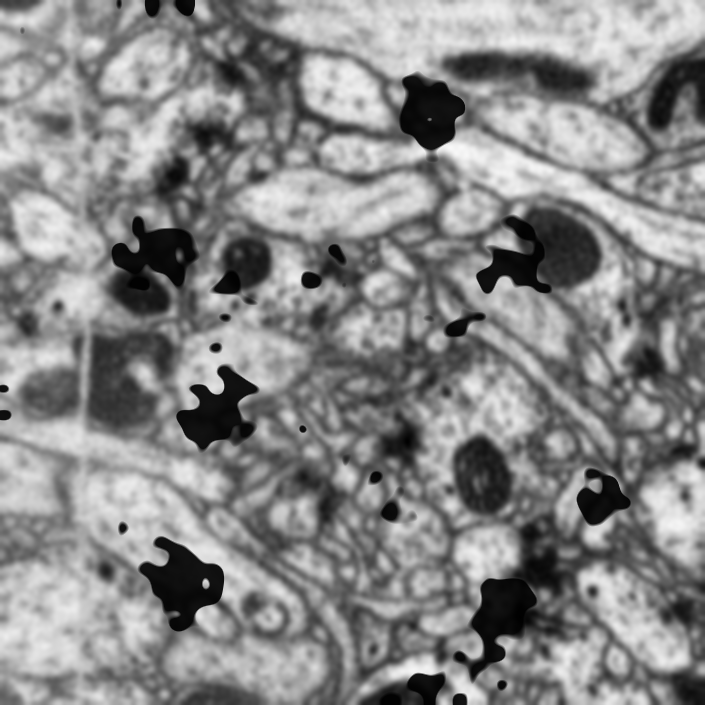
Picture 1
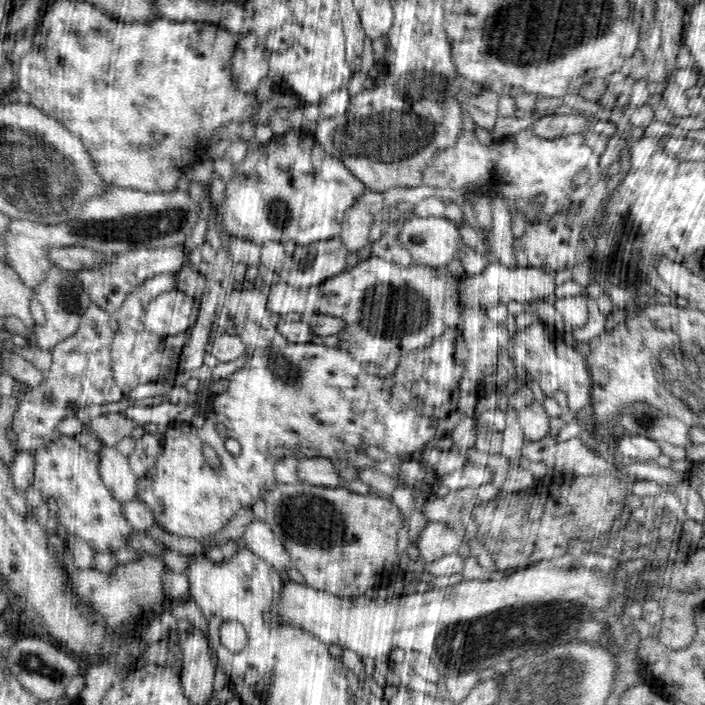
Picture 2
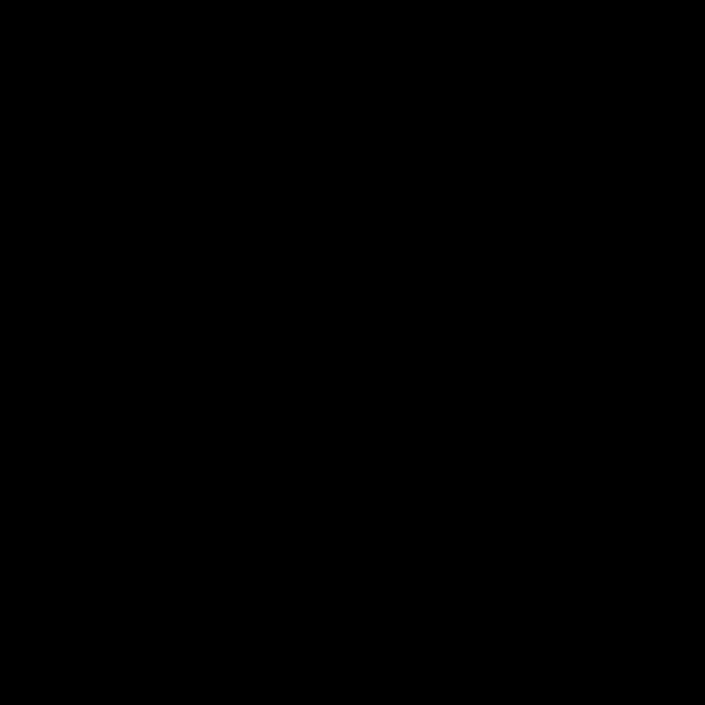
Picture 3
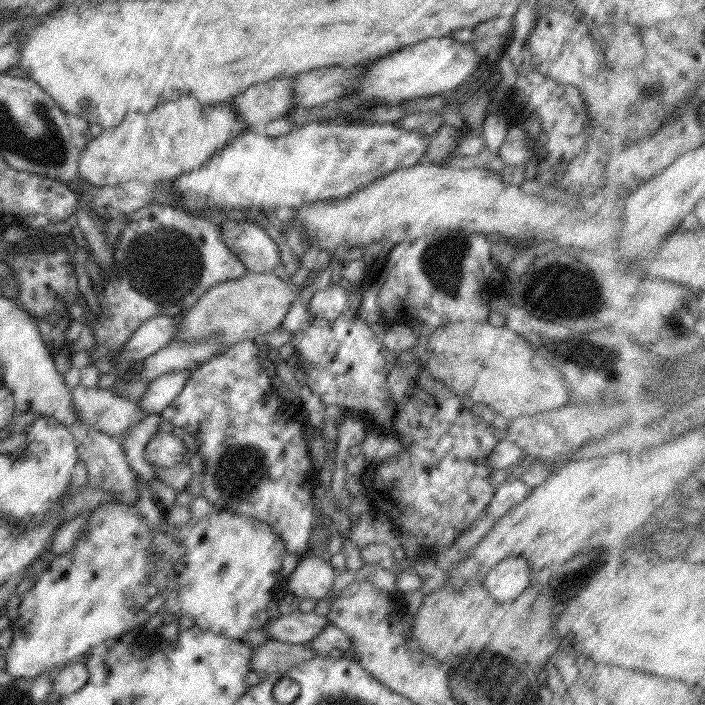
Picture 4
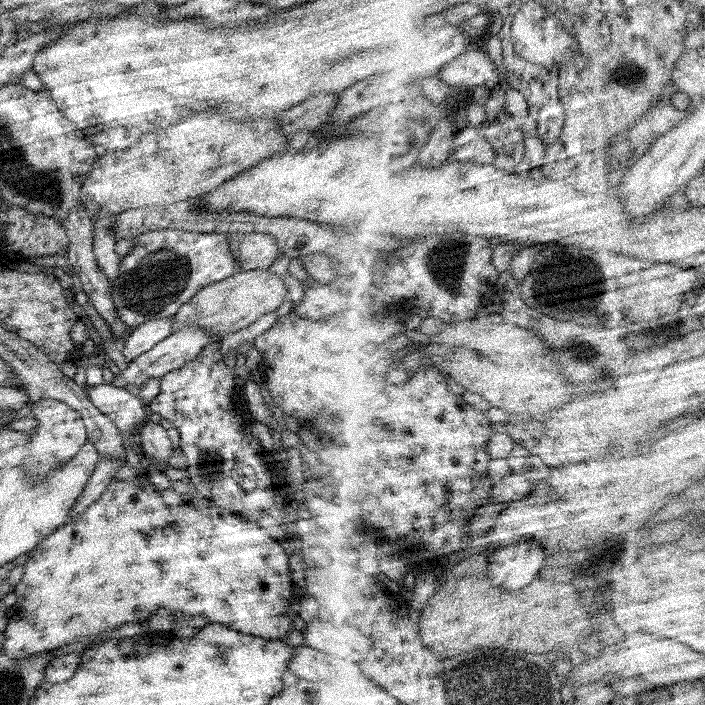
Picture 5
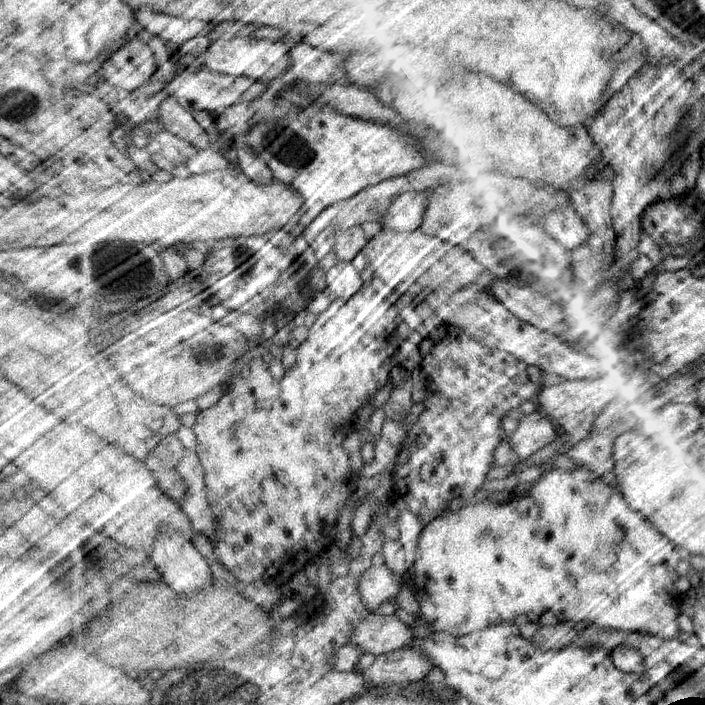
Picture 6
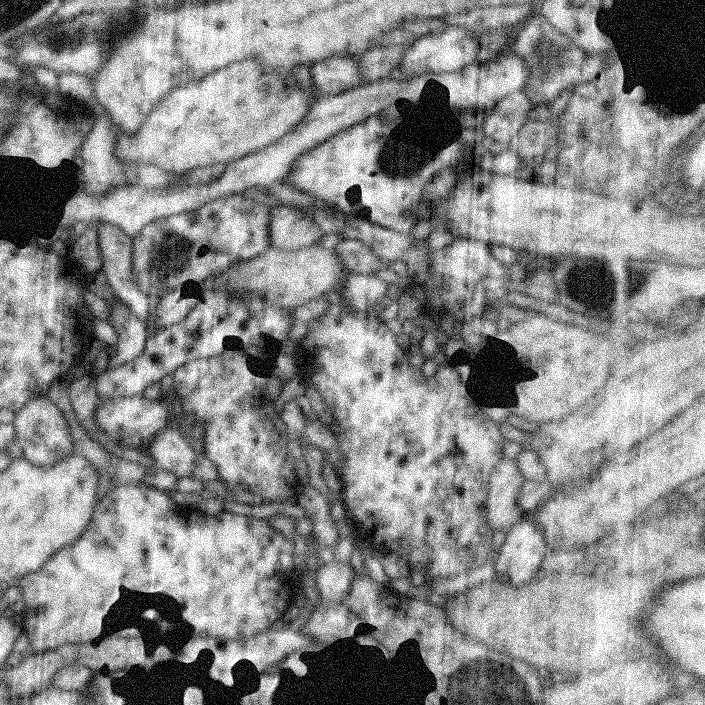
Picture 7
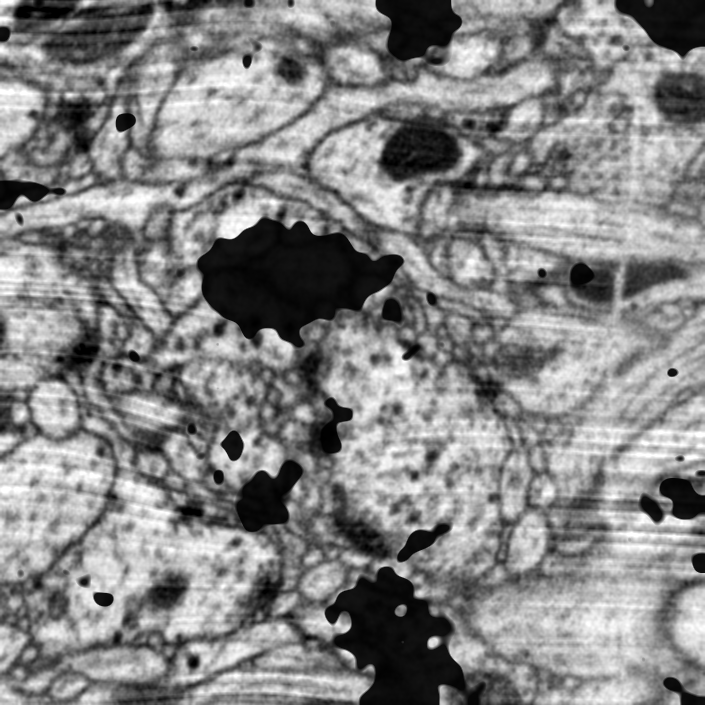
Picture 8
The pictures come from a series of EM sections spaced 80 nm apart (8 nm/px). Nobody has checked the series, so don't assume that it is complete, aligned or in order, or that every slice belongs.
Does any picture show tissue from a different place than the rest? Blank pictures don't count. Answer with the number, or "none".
2

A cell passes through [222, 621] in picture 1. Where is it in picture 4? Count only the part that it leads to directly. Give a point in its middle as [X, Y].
[507, 581]

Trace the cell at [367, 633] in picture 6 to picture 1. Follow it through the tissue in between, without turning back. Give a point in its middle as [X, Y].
[446, 623]

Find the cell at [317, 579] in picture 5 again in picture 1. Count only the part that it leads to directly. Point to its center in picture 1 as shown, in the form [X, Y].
[421, 584]

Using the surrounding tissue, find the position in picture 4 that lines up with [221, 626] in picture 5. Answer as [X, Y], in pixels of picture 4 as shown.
[203, 631]

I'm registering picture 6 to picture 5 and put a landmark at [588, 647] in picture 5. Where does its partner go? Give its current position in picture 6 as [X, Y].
[119, 666]

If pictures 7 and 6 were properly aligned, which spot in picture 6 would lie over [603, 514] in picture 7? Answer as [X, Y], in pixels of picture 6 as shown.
[91, 496]

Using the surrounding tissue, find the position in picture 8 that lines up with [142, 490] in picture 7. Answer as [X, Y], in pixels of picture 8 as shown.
[146, 486]

